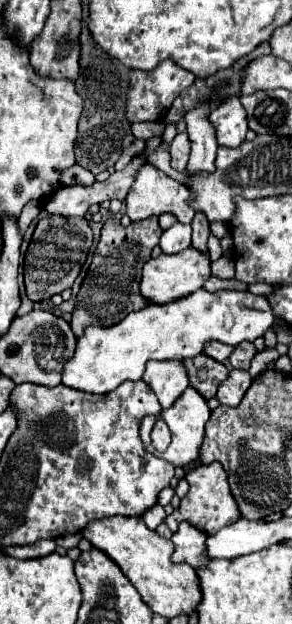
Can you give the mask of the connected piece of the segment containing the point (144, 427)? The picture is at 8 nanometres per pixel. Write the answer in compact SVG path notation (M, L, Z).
M146 416L142 420L142 424L140 424L140 436L142 436L142 442L144 442L144 446L146 446L148 452L154 452L154 446L150 442L150 432L154 428L154 424L156 424L156 416Z

